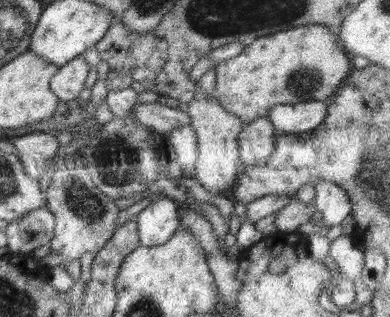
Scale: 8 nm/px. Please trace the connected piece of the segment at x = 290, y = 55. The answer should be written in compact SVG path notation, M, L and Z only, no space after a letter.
M319 24L299 26L255 39L251 44L245 45L237 56L220 62L215 68L215 97L225 110L238 116L247 125L267 116L269 109L277 105L330 100L353 69L351 56L337 42L332 28Z

